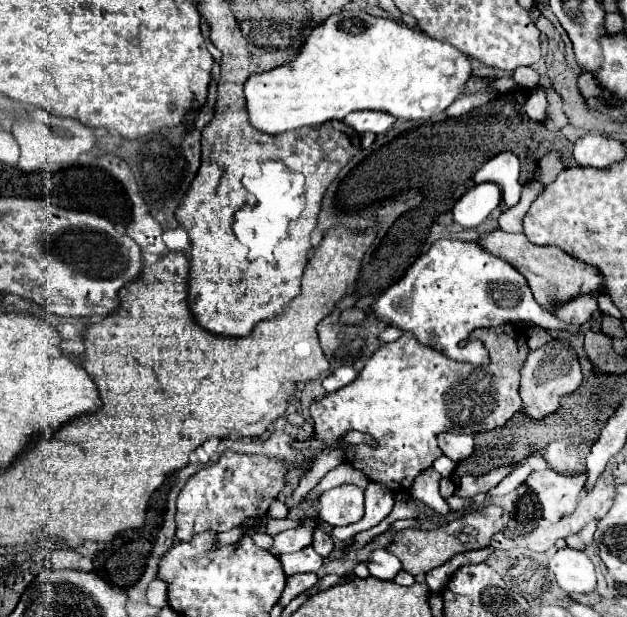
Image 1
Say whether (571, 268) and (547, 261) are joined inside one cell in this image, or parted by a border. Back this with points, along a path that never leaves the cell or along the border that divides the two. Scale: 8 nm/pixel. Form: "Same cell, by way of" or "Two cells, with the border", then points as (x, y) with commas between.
Same cell, by way of (559, 265)

